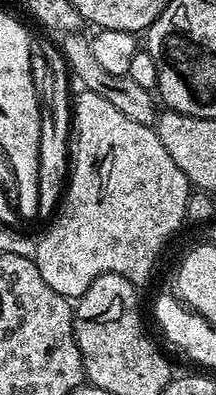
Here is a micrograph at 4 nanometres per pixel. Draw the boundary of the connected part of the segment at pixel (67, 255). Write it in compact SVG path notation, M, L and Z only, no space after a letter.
M84 89L75 94L74 100L71 102L71 133L69 135L69 159L71 166L68 170L67 186L60 198L59 206L54 216L47 222L48 230L44 234L39 234L36 243L35 263L38 271L42 271L42 279L46 279L46 283L50 283L50 287L54 287L54 291L58 291L58 295L69 299L79 299L90 287L90 283L94 283L94 279L98 279L107 273L114 275L122 275L126 279L130 279L132 284L140 287L143 281L148 281L152 277L152 268L156 265L156 260L160 257L160 252L164 249L164 244L171 239L176 233L176 228L180 224L185 224L188 212L186 211L186 203L190 186L186 175L182 175L182 171L178 171L178 163L174 163L174 159L170 159L170 155L166 155L166 147L162 147L162 143L158 139L155 128L142 123L134 123L134 119L129 119L126 115L122 115L122 111L118 111L118 107L114 107L114 103L110 103L110 99L102 99L102 95L94 95L94 91Z

